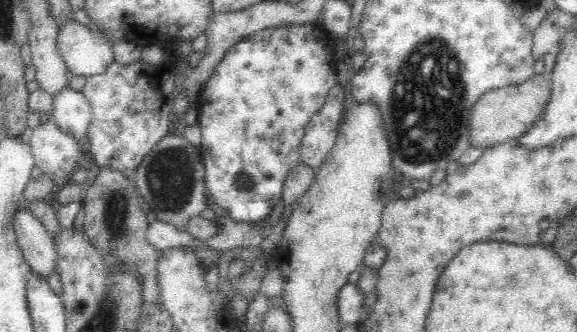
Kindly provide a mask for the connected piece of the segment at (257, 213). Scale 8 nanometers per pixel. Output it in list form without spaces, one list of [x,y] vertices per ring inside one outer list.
[[[315,22],[277,26],[253,33],[225,53],[196,103],[202,134],[199,151],[212,207],[227,213],[235,222],[251,224],[254,230],[269,222],[273,208],[282,199],[286,176],[300,161],[300,144],[307,121],[319,110],[335,84],[335,70],[340,64],[335,55],[335,44],[324,27]]]

